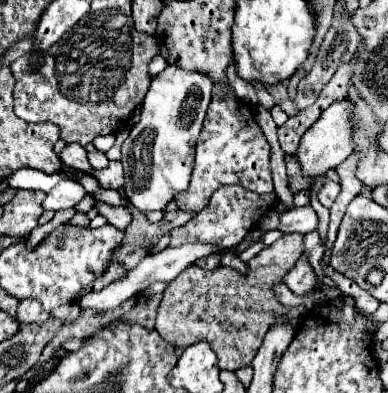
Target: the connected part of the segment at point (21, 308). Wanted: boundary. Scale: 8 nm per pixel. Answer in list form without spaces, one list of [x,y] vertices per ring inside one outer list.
[[[26,298],[26,300],[20,300],[18,304],[18,322],[20,324],[42,324],[48,320],[48,312],[42,308],[42,304],[38,300],[32,300],[32,298]]]

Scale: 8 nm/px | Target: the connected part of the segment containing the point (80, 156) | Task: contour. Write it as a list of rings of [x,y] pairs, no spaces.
[[[66,144],[64,150],[60,152],[60,160],[62,160],[62,164],[66,164],[68,168],[72,168],[76,172],[88,172],[90,170],[86,150],[80,144]]]

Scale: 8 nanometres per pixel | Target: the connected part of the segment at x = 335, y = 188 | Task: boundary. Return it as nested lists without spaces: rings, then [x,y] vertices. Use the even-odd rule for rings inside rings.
[[[326,180],[324,186],[322,186],[322,190],[318,192],[318,200],[320,200],[322,206],[330,208],[338,194],[340,194],[340,184],[338,184],[338,182],[330,182],[330,180]]]

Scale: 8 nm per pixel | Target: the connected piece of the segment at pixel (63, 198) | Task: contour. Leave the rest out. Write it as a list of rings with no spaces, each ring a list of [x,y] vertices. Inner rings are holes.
[[[60,180],[46,196],[46,200],[42,202],[44,210],[66,210],[66,208],[74,208],[82,198],[86,196],[86,190],[82,184],[74,182],[74,180]]]

